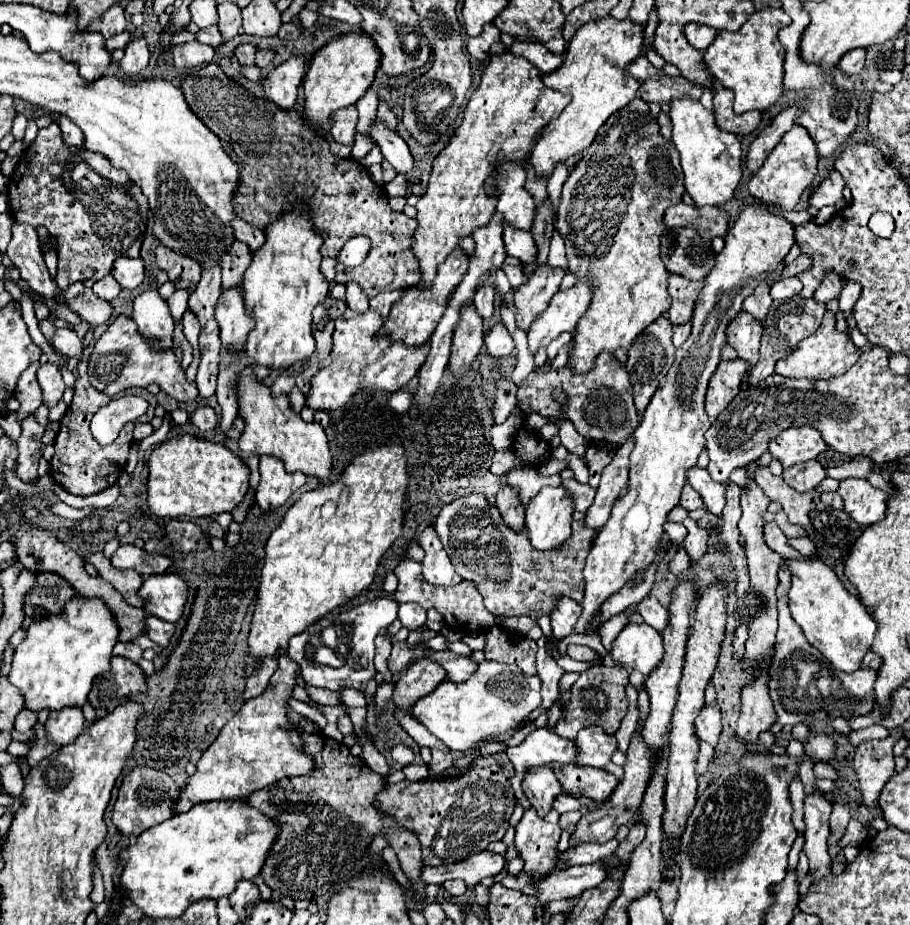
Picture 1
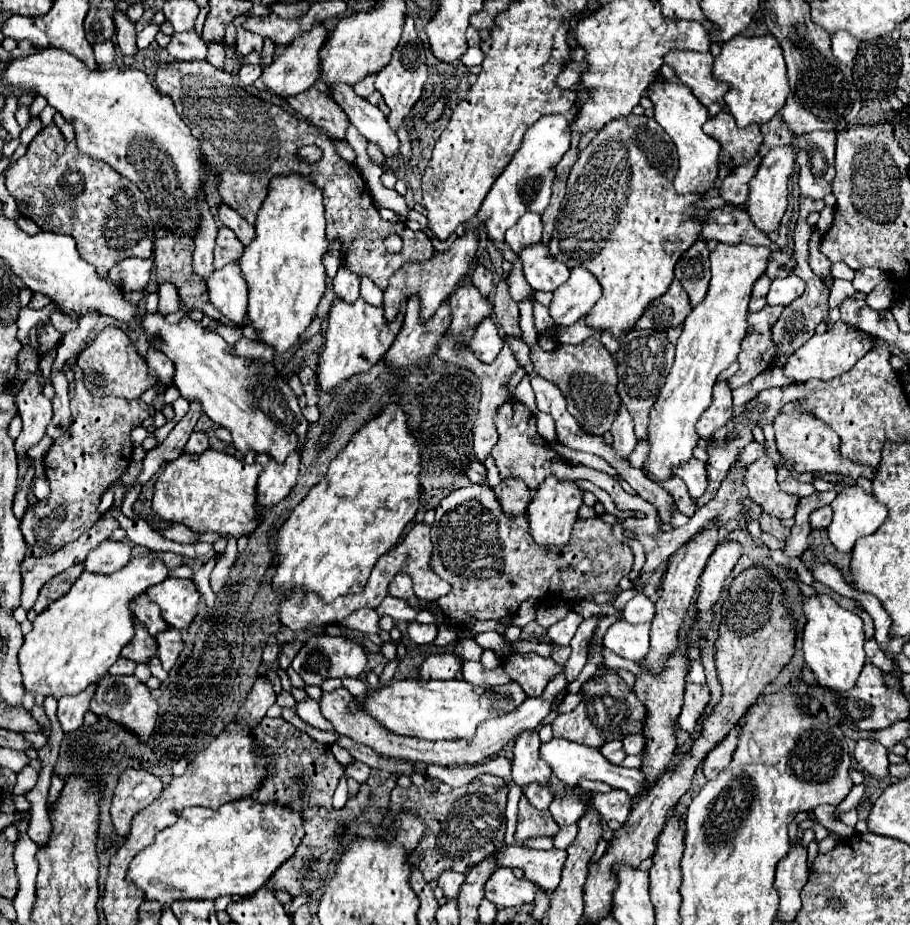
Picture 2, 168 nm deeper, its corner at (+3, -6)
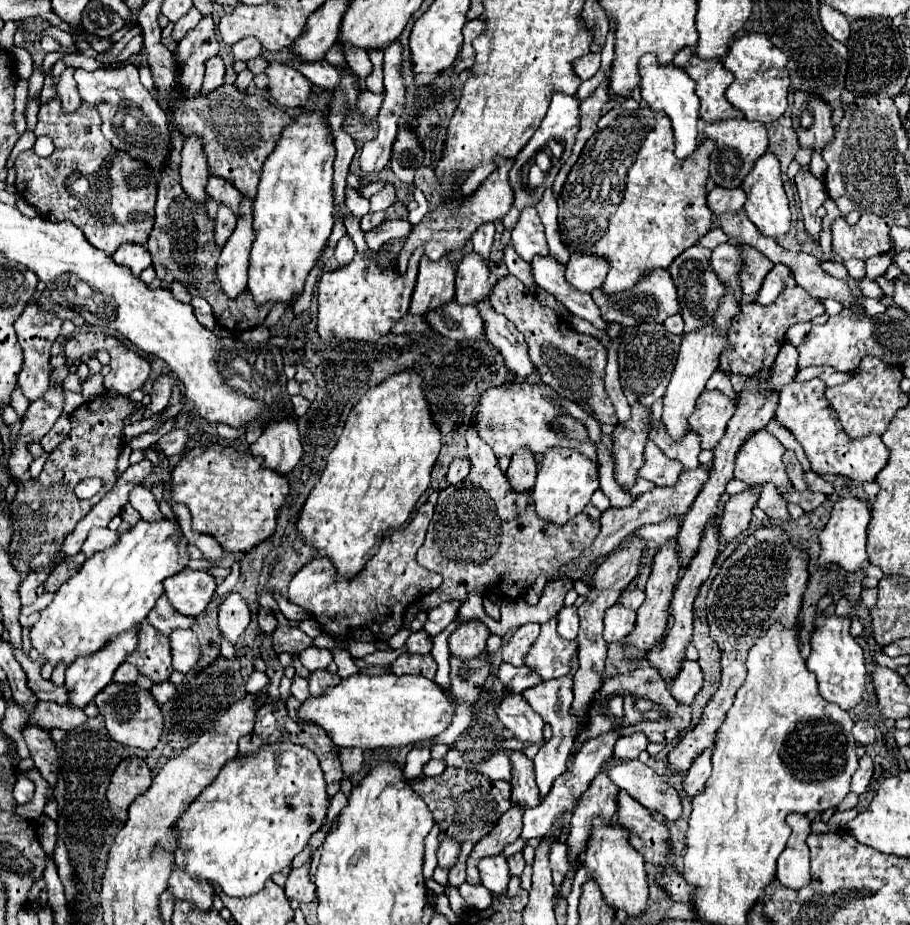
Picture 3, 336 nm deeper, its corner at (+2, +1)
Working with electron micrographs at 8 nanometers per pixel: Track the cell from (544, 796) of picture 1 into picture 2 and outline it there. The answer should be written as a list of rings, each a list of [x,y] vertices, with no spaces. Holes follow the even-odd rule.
[[[537,729],[523,731],[515,739],[513,747],[513,781],[519,787],[525,787],[529,783],[541,783],[547,785],[551,777],[549,765],[539,757],[541,739],[537,735]]]

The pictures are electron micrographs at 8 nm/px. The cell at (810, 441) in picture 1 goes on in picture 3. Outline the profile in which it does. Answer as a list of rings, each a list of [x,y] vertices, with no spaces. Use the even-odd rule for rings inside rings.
[[[820,380],[810,382],[790,382],[778,392],[778,408],[776,408],[776,420],[788,428],[794,438],[802,444],[806,458],[812,466],[812,470],[820,476],[824,474],[842,474],[858,482],[870,482],[876,478],[876,474],[886,466],[886,446],[878,436],[866,436],[860,440],[850,440],[846,432],[842,430],[836,412],[824,398],[826,384]]]

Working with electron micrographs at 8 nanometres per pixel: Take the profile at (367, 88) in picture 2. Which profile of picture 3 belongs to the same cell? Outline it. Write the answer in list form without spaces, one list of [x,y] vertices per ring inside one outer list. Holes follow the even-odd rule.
[[[346,48],[348,52],[346,52],[346,62],[350,64],[350,68],[360,76],[360,78],[366,78],[366,76],[370,76],[372,74],[372,70],[374,70],[374,66],[372,66],[372,62],[370,62],[370,58],[368,58],[368,52],[366,50],[356,50],[356,48]]]

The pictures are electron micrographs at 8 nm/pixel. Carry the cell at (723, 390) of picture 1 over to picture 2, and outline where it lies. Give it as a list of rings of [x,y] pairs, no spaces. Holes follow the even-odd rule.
[[[719,381],[715,387],[713,387],[713,403],[711,407],[701,415],[701,419],[697,421],[695,425],[695,431],[697,435],[709,443],[713,433],[727,425],[727,421],[733,417],[733,403],[731,403],[731,389],[725,381]]]

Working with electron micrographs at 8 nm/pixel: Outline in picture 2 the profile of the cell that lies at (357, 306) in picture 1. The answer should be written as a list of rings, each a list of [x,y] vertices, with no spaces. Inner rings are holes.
[[[345,265],[339,267],[335,279],[333,279],[333,287],[335,287],[335,295],[341,297],[341,299],[347,299],[347,301],[355,301],[357,295],[359,295],[359,277]]]

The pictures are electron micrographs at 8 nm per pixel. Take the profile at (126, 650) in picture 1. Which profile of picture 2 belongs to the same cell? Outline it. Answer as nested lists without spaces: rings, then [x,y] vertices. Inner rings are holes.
[[[119,657],[119,659],[111,665],[109,673],[111,673],[111,675],[133,675],[135,667],[137,667],[137,663],[133,663],[133,661],[125,659],[125,657]]]

